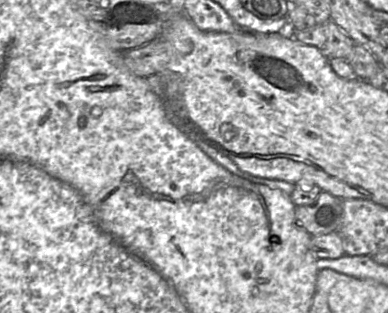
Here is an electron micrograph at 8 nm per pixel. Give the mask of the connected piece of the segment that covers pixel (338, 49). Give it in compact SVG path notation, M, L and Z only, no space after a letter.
M332 20L304 31L295 29L293 38L316 47L328 59L346 59L355 44Z

